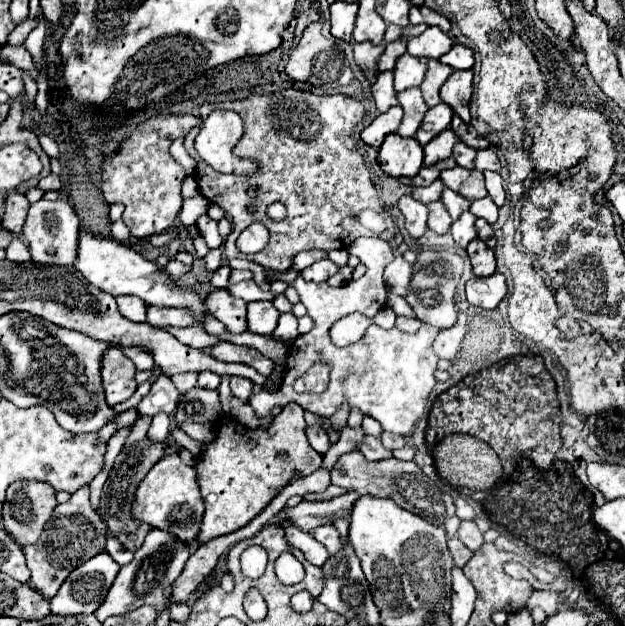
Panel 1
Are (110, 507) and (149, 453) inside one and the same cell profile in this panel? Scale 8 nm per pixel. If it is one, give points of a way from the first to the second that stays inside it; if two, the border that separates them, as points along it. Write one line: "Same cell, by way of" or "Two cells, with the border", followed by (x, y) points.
Same cell, by way of (119, 494)

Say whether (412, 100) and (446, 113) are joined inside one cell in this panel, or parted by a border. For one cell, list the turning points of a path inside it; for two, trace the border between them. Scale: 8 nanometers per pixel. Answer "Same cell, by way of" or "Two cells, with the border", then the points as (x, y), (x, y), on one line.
Two cells, with the border (415, 137), (430, 107)

